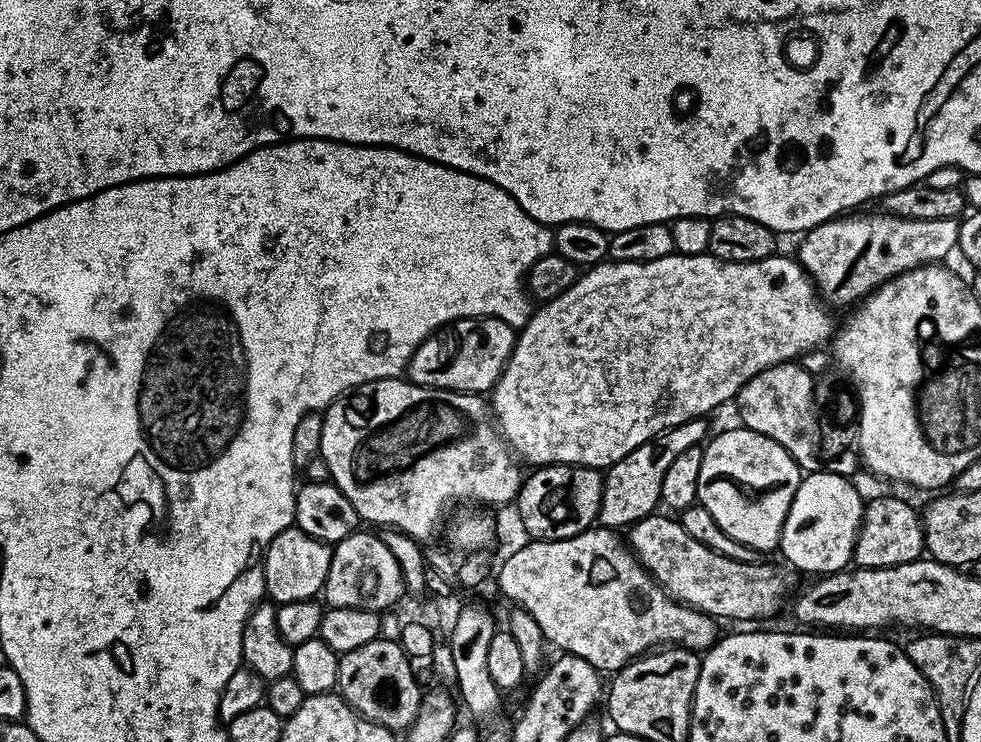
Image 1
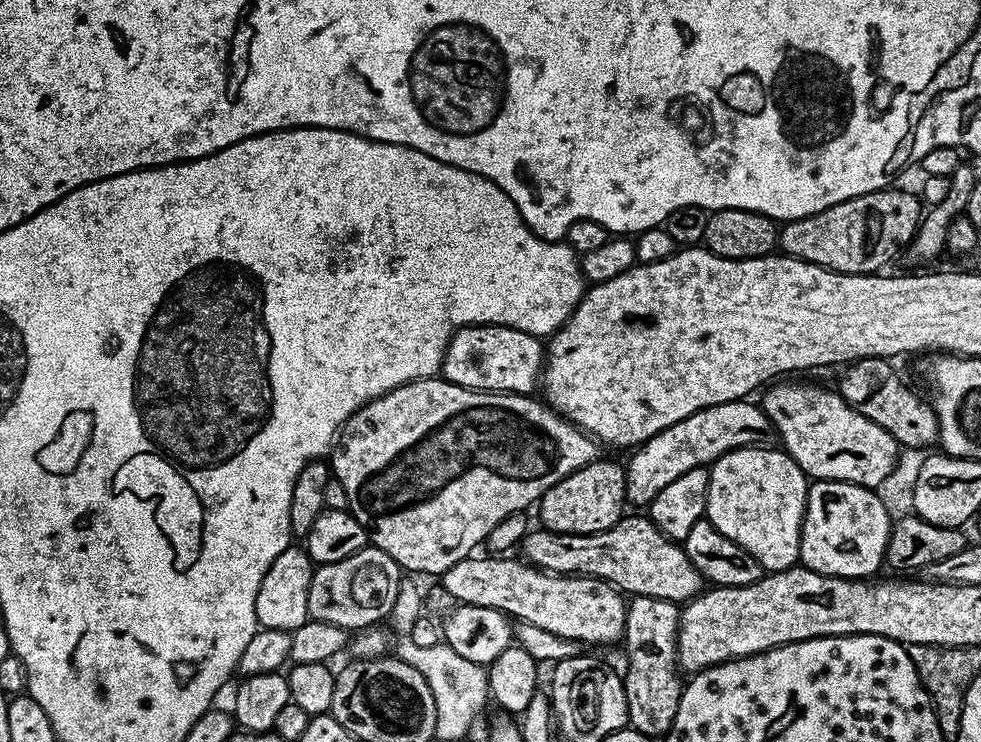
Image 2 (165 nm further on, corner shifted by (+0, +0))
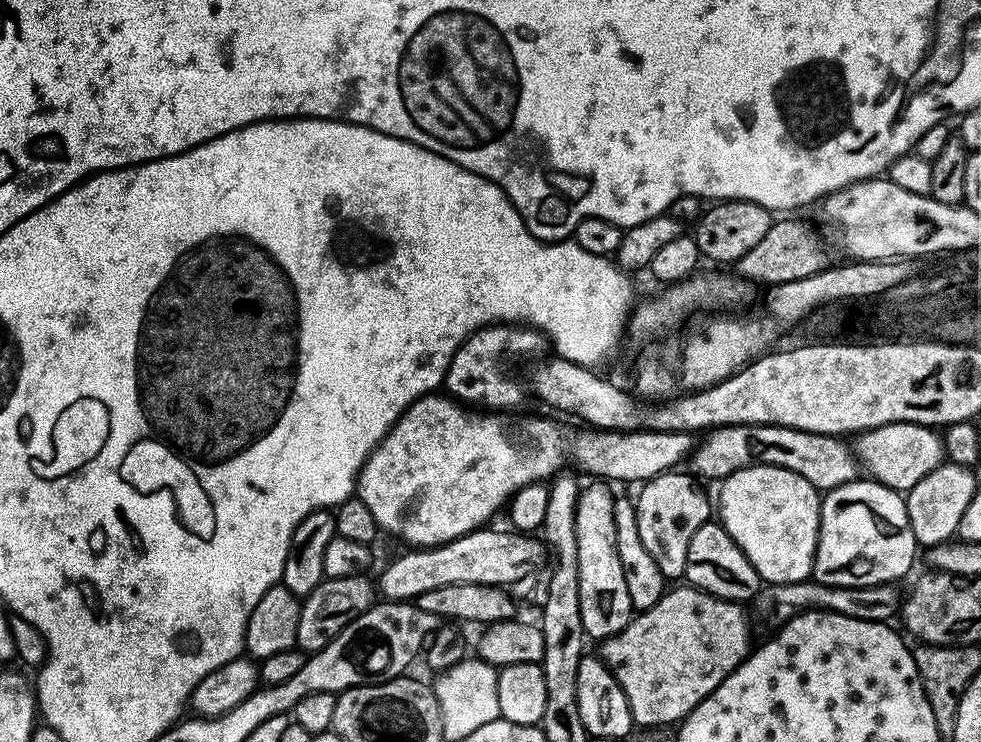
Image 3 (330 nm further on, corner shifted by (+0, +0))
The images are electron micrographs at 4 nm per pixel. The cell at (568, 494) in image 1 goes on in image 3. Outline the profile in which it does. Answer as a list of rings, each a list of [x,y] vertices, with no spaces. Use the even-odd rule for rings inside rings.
[[[592,482],[592,485],[581,487],[580,497],[576,503],[574,532],[578,546],[578,610],[582,610],[582,626],[584,635],[589,641],[603,642],[618,635],[631,622],[634,609],[630,602],[630,590],[626,590],[626,574],[622,570],[622,562],[618,558],[618,542],[614,538],[614,506],[617,497],[607,483]]]

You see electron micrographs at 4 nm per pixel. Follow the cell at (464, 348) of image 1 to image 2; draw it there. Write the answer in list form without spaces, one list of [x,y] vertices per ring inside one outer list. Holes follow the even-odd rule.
[[[471,324],[452,333],[444,351],[443,379],[475,392],[532,394],[542,380],[546,355],[541,337],[514,330],[505,324]]]

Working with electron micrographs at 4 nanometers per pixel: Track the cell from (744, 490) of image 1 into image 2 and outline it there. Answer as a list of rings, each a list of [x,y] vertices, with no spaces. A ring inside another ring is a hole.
[[[779,447],[739,448],[722,454],[710,466],[706,518],[749,552],[761,569],[781,572],[797,567],[800,559],[800,527],[809,487],[809,477]]]

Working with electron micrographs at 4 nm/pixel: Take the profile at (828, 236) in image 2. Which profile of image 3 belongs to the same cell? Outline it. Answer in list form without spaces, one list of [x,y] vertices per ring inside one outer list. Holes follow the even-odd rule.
[[[792,218],[777,219],[772,223],[767,234],[746,254],[742,254],[742,258],[736,260],[735,275],[753,285],[773,286],[810,278],[811,275],[818,274],[819,271],[829,267],[828,252],[824,249],[819,234],[810,225],[803,224],[800,220],[788,219]]]

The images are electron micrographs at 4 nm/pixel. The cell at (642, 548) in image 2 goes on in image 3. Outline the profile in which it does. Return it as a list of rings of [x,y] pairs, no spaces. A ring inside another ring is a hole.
[[[492,526],[476,529],[437,548],[408,550],[405,556],[392,560],[378,579],[378,592],[385,601],[415,601],[426,590],[438,586],[473,584],[474,586],[509,586],[527,578],[544,563],[549,563],[550,552],[543,539],[516,530],[495,532]]]

